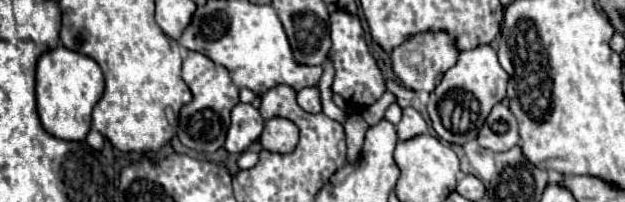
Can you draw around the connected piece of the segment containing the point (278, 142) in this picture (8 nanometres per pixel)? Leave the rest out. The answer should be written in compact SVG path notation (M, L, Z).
M272 117L266 121L260 135L260 145L274 153L290 153L298 143L298 127L284 117Z

